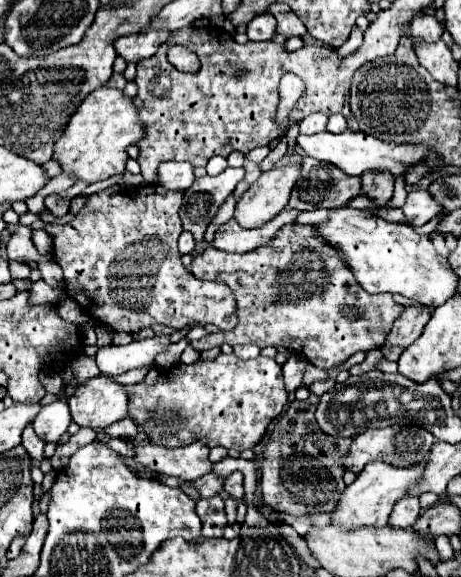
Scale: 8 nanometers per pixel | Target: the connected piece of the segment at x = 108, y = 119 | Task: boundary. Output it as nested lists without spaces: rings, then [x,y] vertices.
[[[106,88],[94,90],[84,98],[78,110],[72,114],[64,134],[54,144],[52,160],[60,164],[62,172],[72,174],[76,180],[84,180],[88,184],[106,180],[114,174],[122,174],[126,170],[126,146],[138,142],[144,136],[144,126],[140,126],[134,102],[122,94],[122,90]]]

